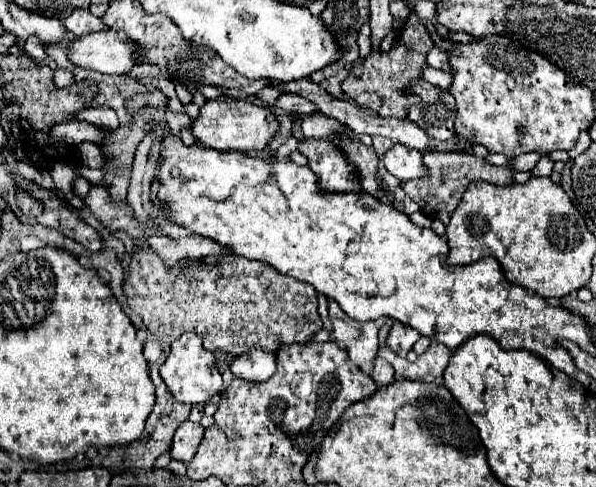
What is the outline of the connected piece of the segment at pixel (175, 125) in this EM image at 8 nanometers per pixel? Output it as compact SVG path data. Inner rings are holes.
M167 111L167 117L165 117L165 119L167 119L167 123L169 123L171 131L173 131L173 133L177 133L177 135L181 133L181 129L183 129L183 127L189 127L189 125L191 125L191 117L189 117L189 115L185 115L185 113L183 113L183 115L175 115L175 113Z

